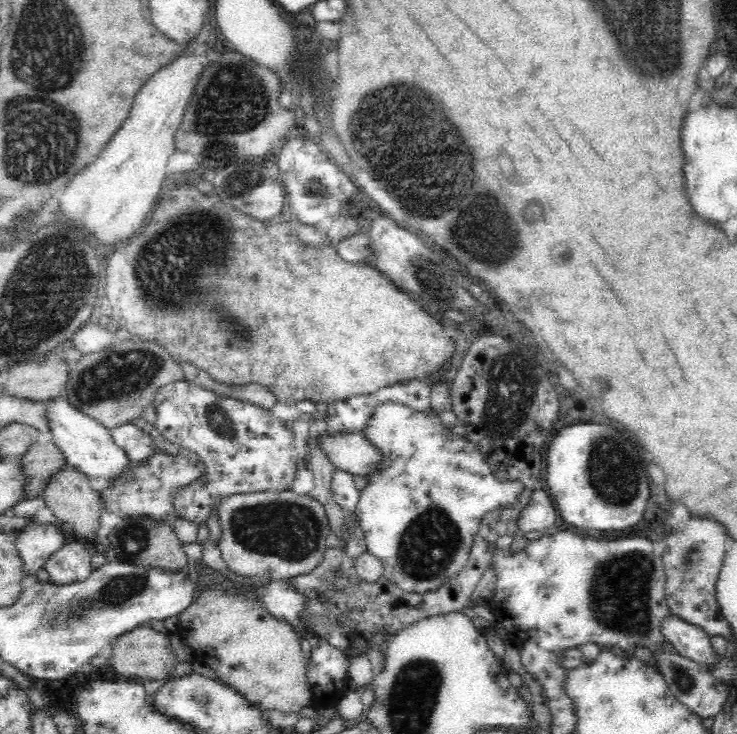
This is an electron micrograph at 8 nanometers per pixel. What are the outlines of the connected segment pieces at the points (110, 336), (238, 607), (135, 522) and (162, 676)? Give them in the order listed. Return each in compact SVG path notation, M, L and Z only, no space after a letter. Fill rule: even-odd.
M91 321L80 326L71 336L74 348L82 355L101 351L103 348L112 346L112 343L118 340L114 333L110 333L106 327Z
M205 566L203 580L211 586L211 593L198 595L197 600L178 614L179 628L175 631L193 650L193 660L202 666L210 666L216 675L236 690L242 697L260 704L262 710L280 710L280 712L298 712L302 707L311 705L311 694L307 689L306 664L308 660L300 651L300 640L291 626L276 621L264 607L256 601L255 596L224 595L220 591L220 572L214 572Z
M148 515L127 517L122 519L117 524L117 528L107 537L117 558L122 562L130 562L134 566L144 568L148 566L165 568L170 572L182 571L188 564L186 545L178 540L172 522L164 521L164 519L154 519ZM126 538L132 538L132 540L126 540Z
M139 628L122 634L112 643L113 654L108 660L109 674L122 679L138 679L139 681L169 680L177 660L170 645L168 636L152 628Z

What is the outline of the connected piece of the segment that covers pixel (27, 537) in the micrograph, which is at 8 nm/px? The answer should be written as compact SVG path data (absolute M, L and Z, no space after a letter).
M32 524L13 537L25 576L36 576L48 558L64 545L64 535L54 524Z

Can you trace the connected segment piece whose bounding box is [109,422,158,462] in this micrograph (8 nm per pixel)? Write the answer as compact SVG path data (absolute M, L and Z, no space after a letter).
M130 422L109 429L115 443L124 450L131 462L141 461L158 450L152 442L152 434L144 433Z

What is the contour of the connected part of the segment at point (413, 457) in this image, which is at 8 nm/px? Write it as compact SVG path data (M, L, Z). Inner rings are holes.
M392 401L383 402L374 409L374 412L369 418L369 423L363 432L363 435L381 451L382 464L380 464L380 472L366 475L368 483L366 487L360 491L359 499L354 512L359 520L359 526L363 532L364 541L367 544L367 552L382 561L383 577L396 587L399 587L406 593L430 593L438 590L450 582L453 577L456 577L467 566L470 550L473 548L476 532L480 526L482 516L494 509L503 509L504 507L512 507L518 502L519 494L524 490L524 484L517 480L499 481L492 475L490 463L483 460L483 456L479 454L478 449L467 442L466 437L456 435L452 428L446 427L442 423L442 419L438 413L432 413L432 410L416 412L412 408L394 403Z

